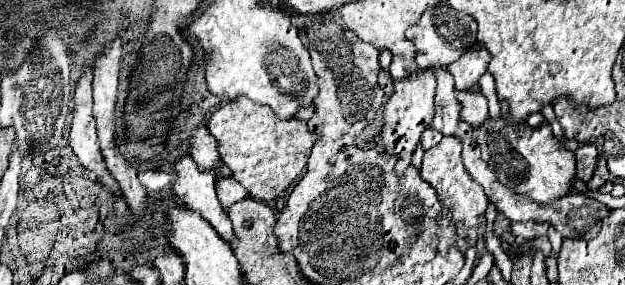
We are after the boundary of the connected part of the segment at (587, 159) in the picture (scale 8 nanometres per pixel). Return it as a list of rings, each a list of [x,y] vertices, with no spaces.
[[[585,144],[575,152],[577,158],[577,178],[587,182],[593,176],[595,164],[597,164],[597,148],[595,144]]]

